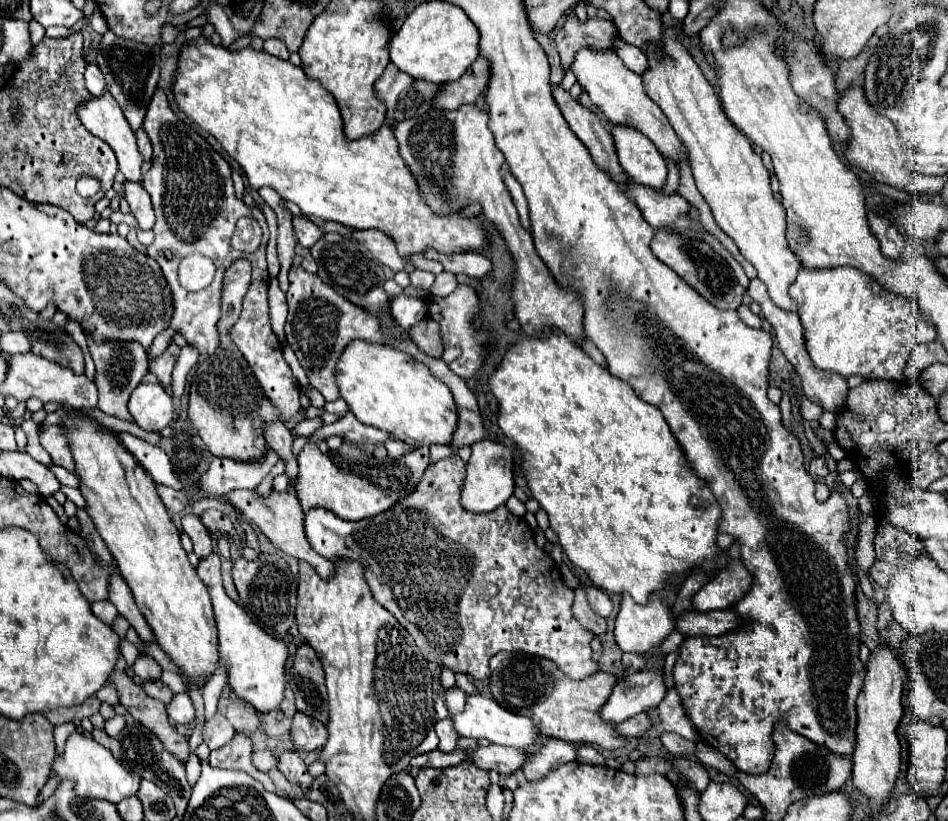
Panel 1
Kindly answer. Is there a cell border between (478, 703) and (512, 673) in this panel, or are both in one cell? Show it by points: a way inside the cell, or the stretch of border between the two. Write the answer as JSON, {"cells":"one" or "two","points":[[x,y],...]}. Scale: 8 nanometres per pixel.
{"cells":"two","points":[[490,695],[502,708],[514,714],[530,718],[542,738]]}

